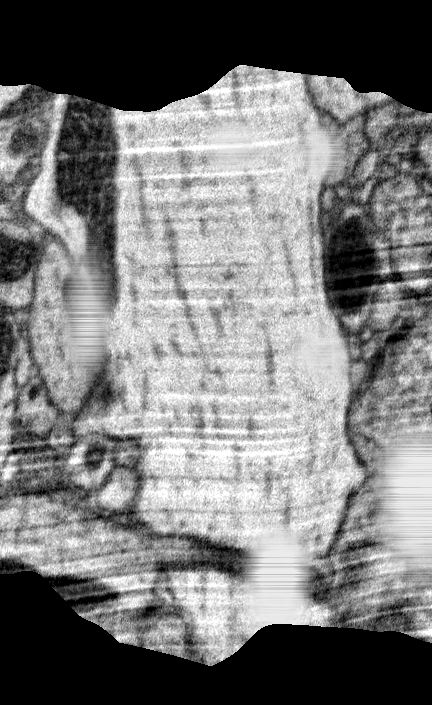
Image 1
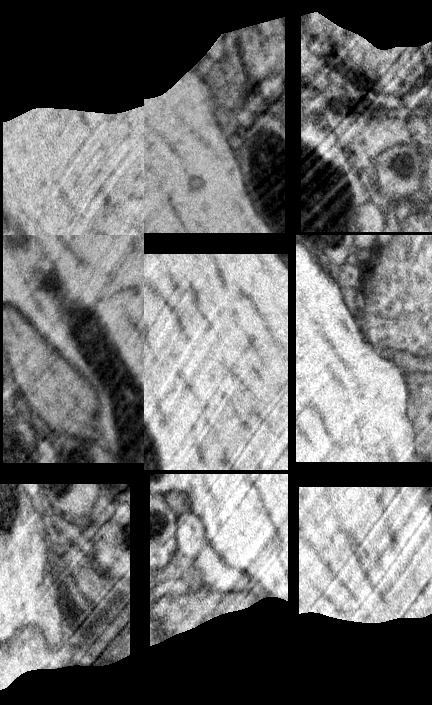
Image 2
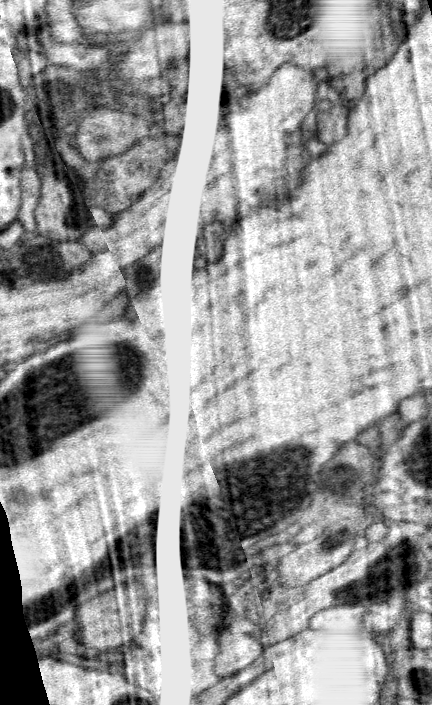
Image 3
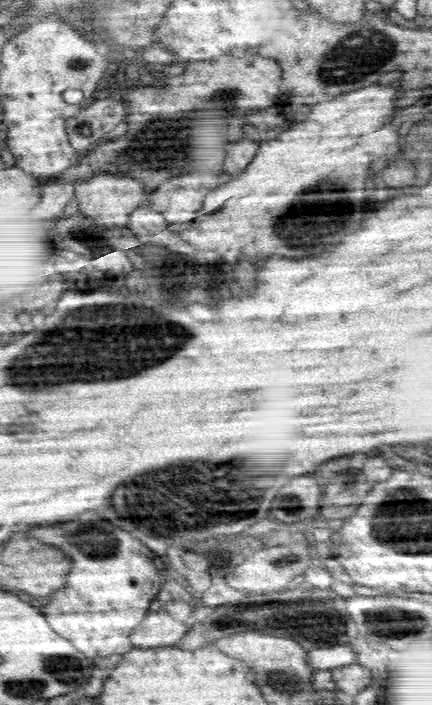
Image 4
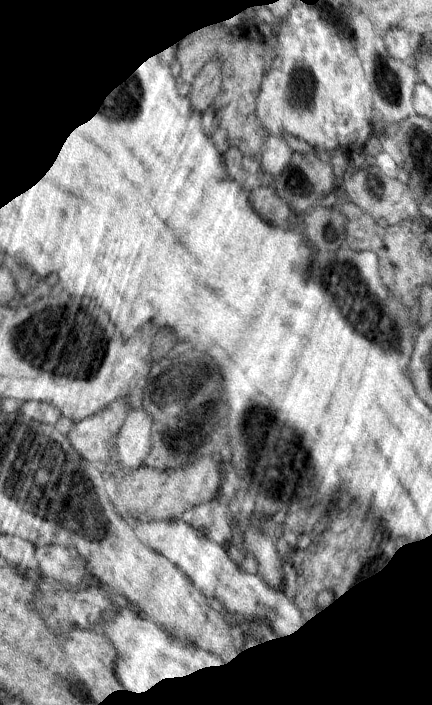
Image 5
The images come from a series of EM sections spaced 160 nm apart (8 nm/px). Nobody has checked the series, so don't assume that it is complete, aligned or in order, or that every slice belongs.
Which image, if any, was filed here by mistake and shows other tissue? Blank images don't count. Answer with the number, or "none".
none

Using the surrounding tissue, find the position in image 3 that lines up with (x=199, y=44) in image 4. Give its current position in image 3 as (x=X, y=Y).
(x=104, y=42)

